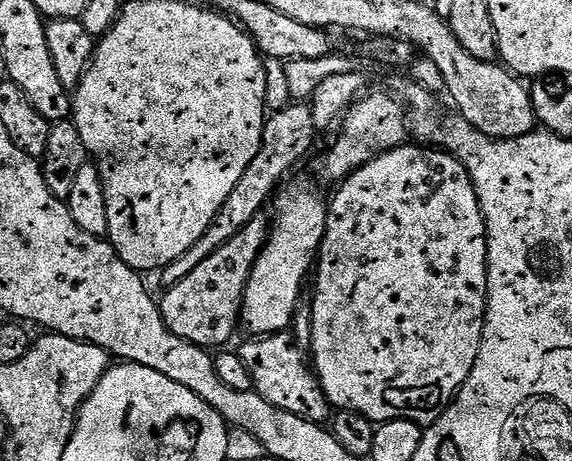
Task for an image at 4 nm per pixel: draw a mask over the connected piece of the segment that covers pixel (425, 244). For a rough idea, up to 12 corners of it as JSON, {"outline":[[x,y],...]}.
{"outline":[[463,162],[338,184],[309,355],[332,408],[436,423],[477,361]]}

